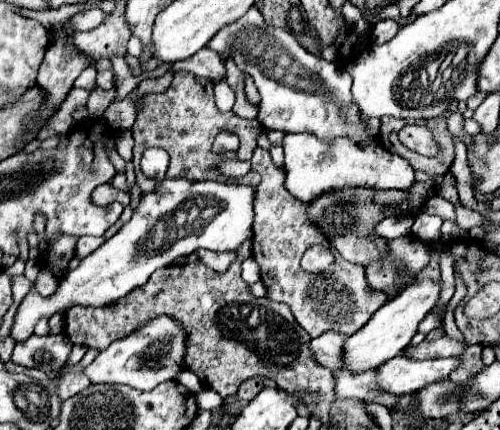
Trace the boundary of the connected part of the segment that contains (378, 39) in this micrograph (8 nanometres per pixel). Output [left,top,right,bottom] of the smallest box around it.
[371,19,401,45]

